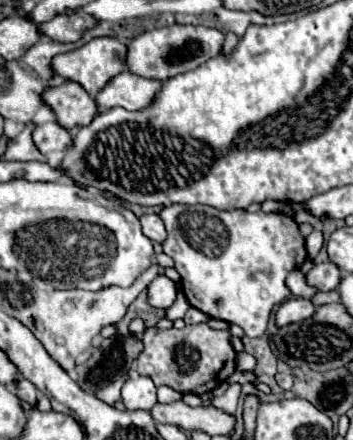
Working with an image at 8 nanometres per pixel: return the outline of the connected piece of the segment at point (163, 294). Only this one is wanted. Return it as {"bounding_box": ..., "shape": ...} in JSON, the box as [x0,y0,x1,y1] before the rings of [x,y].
{"bounding_box":[149,275,177,309],"shape":[[[159,275],[151,285],[149,285],[149,303],[157,309],[169,309],[173,303],[175,303],[175,295],[177,295],[177,289],[175,289],[175,283],[165,277],[165,275]]]}

